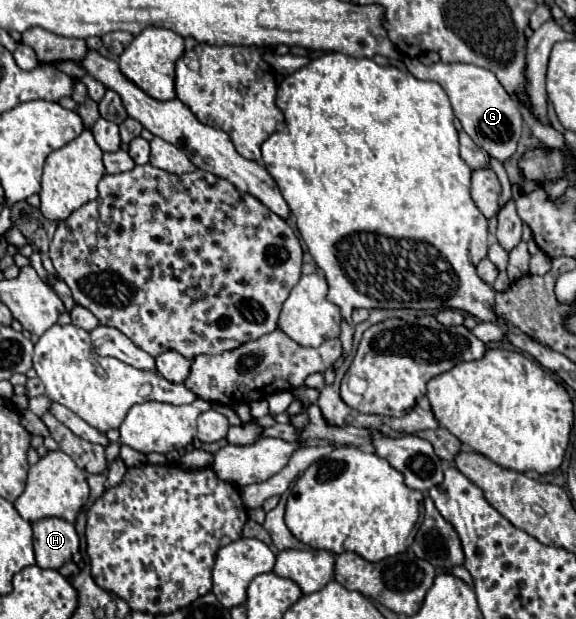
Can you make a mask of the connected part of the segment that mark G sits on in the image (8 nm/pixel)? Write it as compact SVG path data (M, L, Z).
M410 57L404 59L404 65L416 79L436 81L442 85L442 89L446 91L452 103L454 115L462 123L462 129L490 157L504 163L514 155L522 133L522 115L492 71L470 63L442 63L442 61L426 67L418 59L410 59Z

